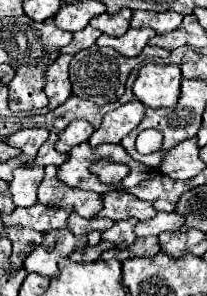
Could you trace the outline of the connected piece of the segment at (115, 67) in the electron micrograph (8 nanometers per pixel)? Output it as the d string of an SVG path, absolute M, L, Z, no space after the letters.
M93 44L91 48L81 50L79 54L75 54L73 60L71 60L71 86L73 86L73 94L79 96L79 98L95 102L97 106L115 102L117 98L123 96L125 82L127 82L127 78L129 78L129 74L131 74L131 70L135 66L141 66L143 62L153 60L153 58L167 58L167 56L169 56L167 50L157 48L157 46L149 46L149 44L135 58L127 58L127 56L121 56L119 52L115 52L113 48L101 48L97 44Z

